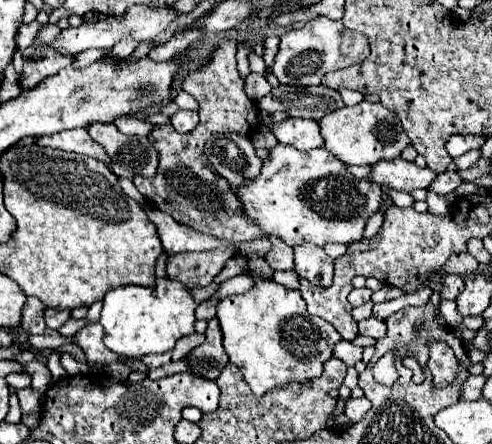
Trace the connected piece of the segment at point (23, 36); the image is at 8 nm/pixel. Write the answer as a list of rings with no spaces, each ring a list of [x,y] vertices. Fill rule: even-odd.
[[[36,20],[32,21],[32,23],[22,24],[16,38],[17,46],[19,48],[26,48],[32,45],[40,28],[41,24]]]

